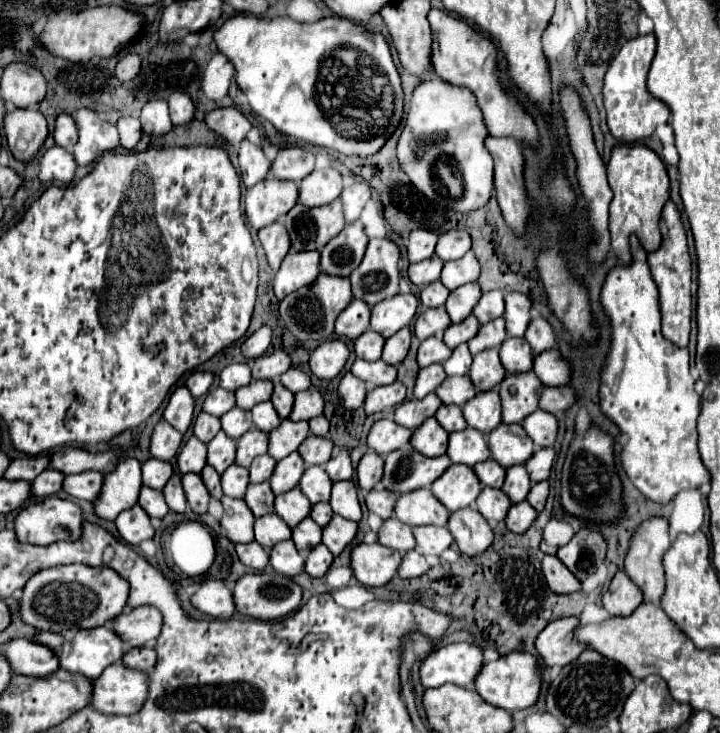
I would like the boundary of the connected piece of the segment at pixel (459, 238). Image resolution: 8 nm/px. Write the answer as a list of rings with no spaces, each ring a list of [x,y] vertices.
[[[447,231],[439,237],[437,247],[435,247],[435,255],[441,261],[453,261],[463,257],[467,251],[471,249],[471,237],[467,231]]]

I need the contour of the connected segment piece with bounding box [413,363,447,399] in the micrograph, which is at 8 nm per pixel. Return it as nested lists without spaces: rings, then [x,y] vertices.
[[[439,363],[423,367],[419,371],[419,375],[417,375],[417,383],[415,383],[415,389],[413,389],[415,399],[423,399],[427,393],[435,391],[443,383],[445,377],[447,375],[445,375],[445,371],[443,371],[443,367]]]

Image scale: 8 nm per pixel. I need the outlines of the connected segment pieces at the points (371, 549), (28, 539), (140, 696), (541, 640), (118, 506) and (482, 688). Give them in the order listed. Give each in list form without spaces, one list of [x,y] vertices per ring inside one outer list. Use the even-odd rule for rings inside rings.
[[[359,543],[351,551],[351,571],[355,579],[365,587],[381,587],[395,573],[401,563],[401,553],[379,543]]]
[[[47,497],[41,503],[27,503],[25,507],[19,509],[13,525],[15,525],[15,535],[21,543],[29,545],[49,545],[55,541],[73,541],[79,539],[81,535],[81,509],[69,501],[69,499],[59,499],[59,497]]]
[[[109,665],[101,677],[93,679],[91,707],[99,713],[111,715],[133,715],[141,709],[147,695],[145,673],[133,671],[125,665]]]
[[[575,617],[567,619],[555,619],[549,623],[535,639],[535,651],[537,657],[545,667],[563,667],[577,659],[585,647],[581,647],[575,639],[569,639],[573,633],[573,627],[577,627],[579,621]]]
[[[123,459],[113,471],[103,475],[103,487],[93,501],[99,519],[115,521],[115,517],[137,503],[141,489],[141,463],[137,459]]]
[[[517,651],[503,655],[497,661],[485,661],[475,677],[475,691],[491,705],[511,713],[531,707],[537,701],[539,687],[541,687],[541,677],[539,677],[537,659],[533,655],[521,655]]]

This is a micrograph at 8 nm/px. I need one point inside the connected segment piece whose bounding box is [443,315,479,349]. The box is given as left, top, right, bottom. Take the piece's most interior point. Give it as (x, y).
(457, 333)

